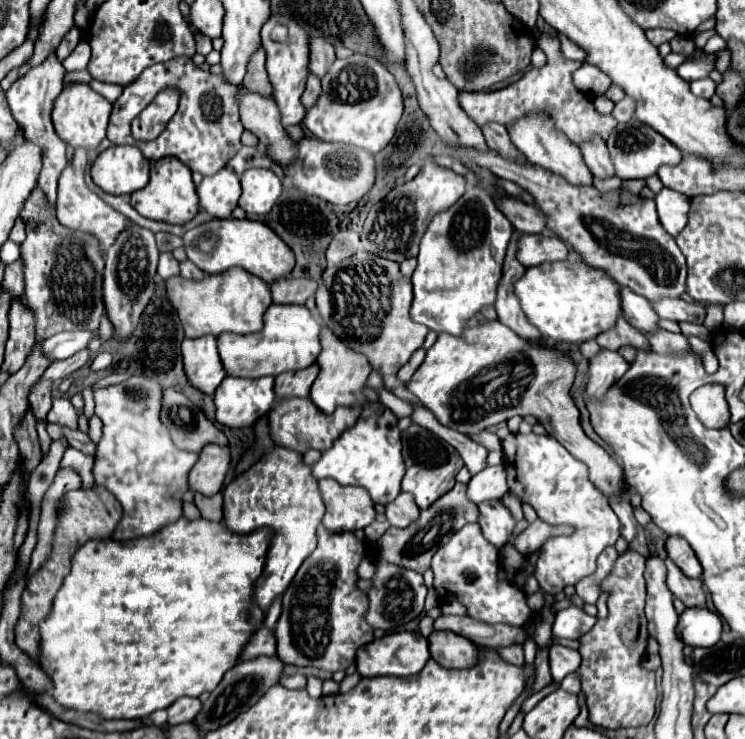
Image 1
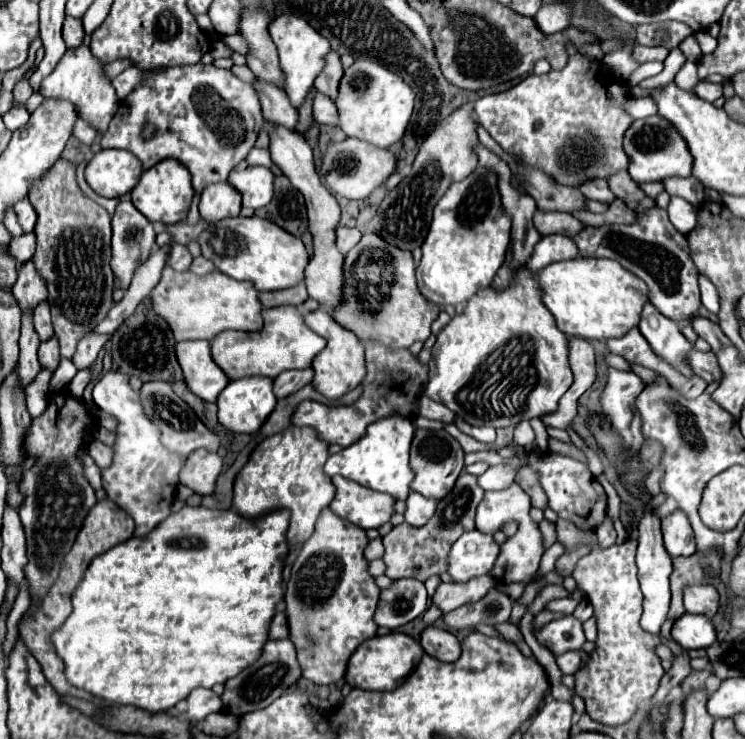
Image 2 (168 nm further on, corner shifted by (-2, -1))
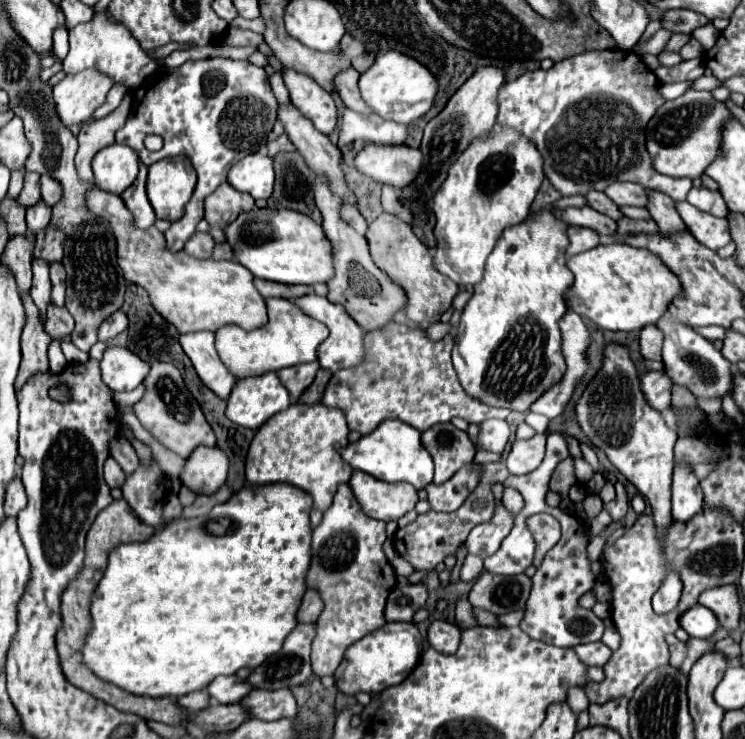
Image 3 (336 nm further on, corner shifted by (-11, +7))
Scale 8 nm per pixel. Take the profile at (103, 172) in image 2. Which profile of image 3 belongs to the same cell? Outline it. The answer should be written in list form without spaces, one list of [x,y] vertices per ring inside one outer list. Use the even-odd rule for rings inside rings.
[[[116,143],[104,147],[92,159],[96,187],[108,193],[122,195],[122,191],[126,191],[138,175],[138,161],[140,159],[136,151],[130,147],[116,145]]]

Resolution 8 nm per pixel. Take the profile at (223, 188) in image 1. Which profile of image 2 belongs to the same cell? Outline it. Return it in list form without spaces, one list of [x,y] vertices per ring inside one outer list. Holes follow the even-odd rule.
[[[229,181],[211,183],[201,193],[199,213],[205,221],[217,223],[225,217],[237,217],[241,211],[241,195]]]

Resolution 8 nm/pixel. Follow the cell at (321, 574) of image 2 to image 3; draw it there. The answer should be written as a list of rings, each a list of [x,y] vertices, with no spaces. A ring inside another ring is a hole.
[[[342,483],[334,495],[334,503],[324,511],[322,523],[312,533],[308,587],[316,587],[326,603],[316,621],[316,637],[312,641],[312,669],[318,677],[332,675],[340,665],[344,651],[354,641],[386,623],[384,603],[396,585],[396,575],[382,553],[382,545],[386,541],[384,527],[384,521],[364,515],[350,485]]]

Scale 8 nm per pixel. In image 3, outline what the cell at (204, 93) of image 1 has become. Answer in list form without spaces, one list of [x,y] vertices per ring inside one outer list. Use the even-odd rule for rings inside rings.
[[[224,57],[186,61],[174,71],[158,71],[134,91],[130,117],[116,133],[116,143],[132,147],[146,165],[166,157],[186,155],[198,173],[198,185],[184,209],[184,217],[174,221],[164,233],[170,251],[184,249],[184,243],[204,217],[204,197],[226,181],[228,169],[236,161],[248,153],[256,153],[268,141],[276,115],[278,101],[270,89],[268,75],[250,61],[232,61]],[[146,135],[162,137],[164,147],[160,151],[148,151],[144,147]]]

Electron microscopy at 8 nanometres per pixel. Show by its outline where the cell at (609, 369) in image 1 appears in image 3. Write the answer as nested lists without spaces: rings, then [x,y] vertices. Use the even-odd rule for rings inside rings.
[[[648,371],[642,375],[642,391],[654,409],[668,409],[672,403],[674,381],[666,371]]]

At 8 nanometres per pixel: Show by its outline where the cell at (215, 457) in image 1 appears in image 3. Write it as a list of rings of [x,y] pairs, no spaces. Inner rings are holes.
[[[200,445],[186,459],[180,481],[198,495],[212,495],[226,481],[226,473],[228,457],[218,447]]]

